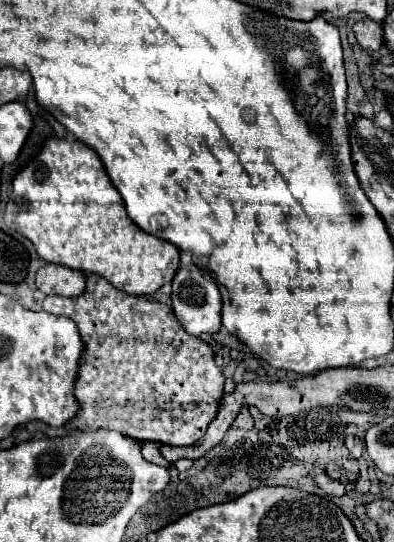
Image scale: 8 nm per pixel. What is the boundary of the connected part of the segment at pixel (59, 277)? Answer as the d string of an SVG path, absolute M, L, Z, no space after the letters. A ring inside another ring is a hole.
M45 264L37 270L37 288L43 294L55 294L65 298L75 298L83 294L85 274L59 264Z

